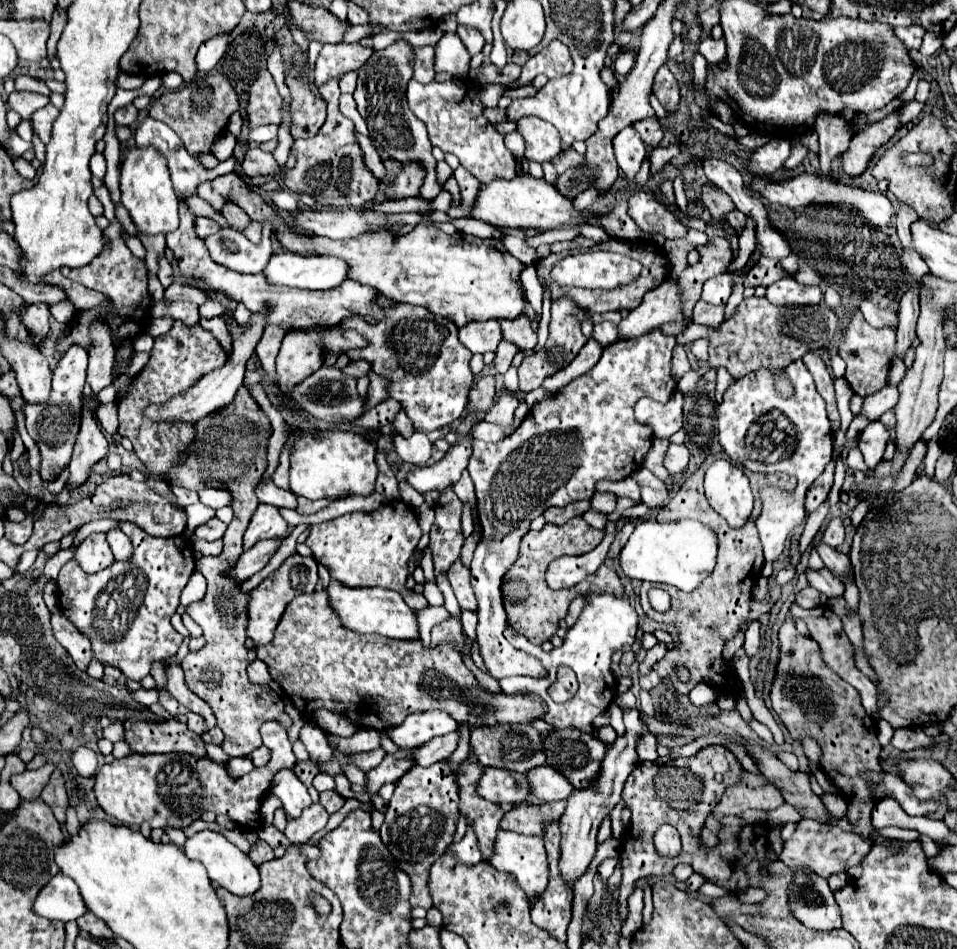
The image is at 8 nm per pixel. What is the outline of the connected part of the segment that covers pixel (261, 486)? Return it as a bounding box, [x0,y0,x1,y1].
[255,478,297,508]

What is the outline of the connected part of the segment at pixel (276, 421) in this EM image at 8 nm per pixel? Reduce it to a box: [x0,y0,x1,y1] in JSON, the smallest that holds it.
[249,384,287,474]

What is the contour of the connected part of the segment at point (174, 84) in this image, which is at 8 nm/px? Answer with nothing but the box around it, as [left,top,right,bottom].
[161,72,183,90]

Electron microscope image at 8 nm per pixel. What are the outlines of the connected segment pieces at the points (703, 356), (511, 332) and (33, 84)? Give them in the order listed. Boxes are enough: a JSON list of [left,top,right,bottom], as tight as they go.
[[691,338,709,362],[499,314,537,350],[15,76,51,94]]

